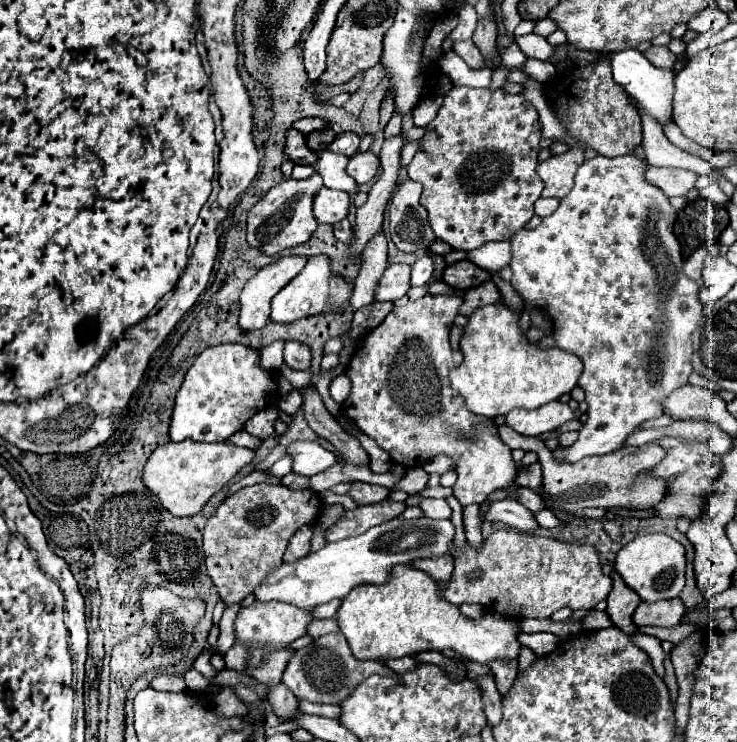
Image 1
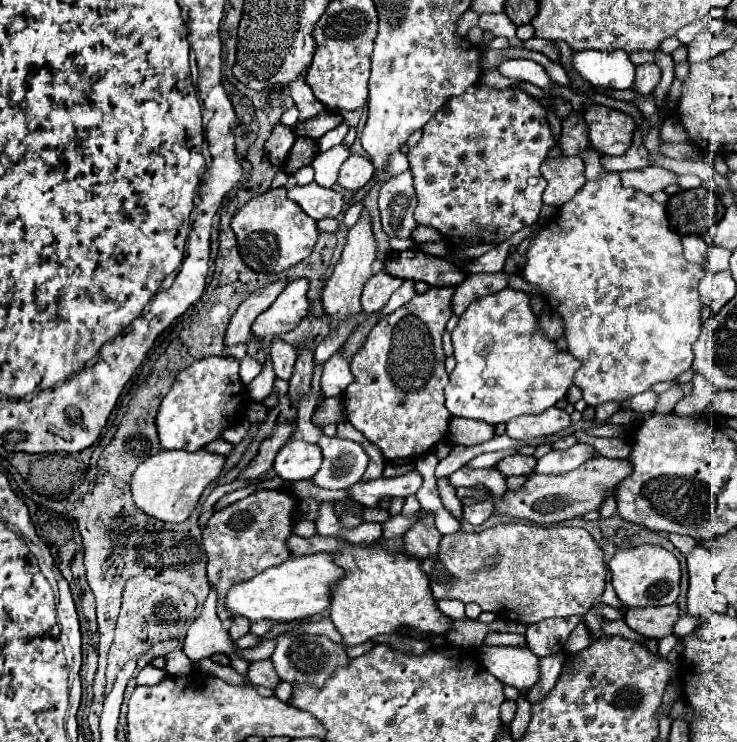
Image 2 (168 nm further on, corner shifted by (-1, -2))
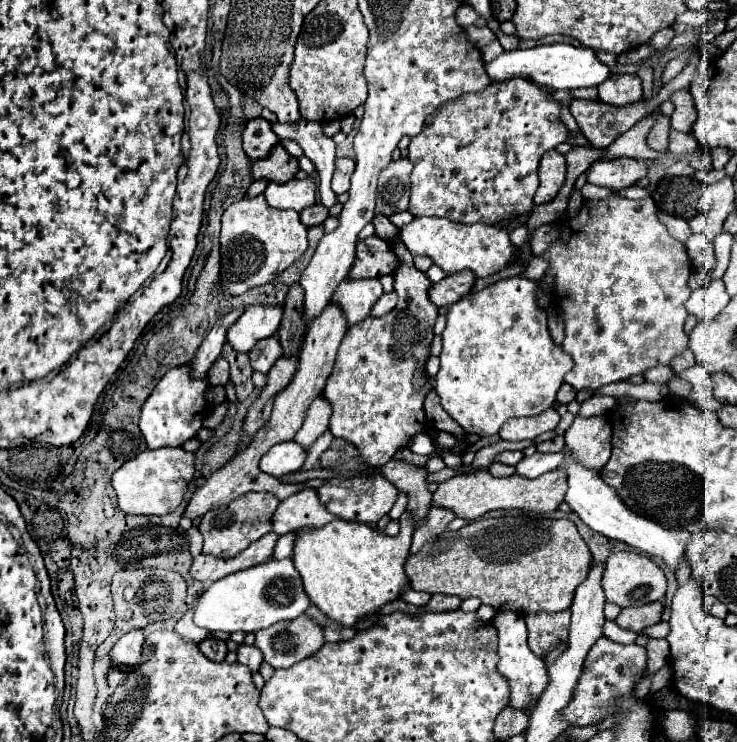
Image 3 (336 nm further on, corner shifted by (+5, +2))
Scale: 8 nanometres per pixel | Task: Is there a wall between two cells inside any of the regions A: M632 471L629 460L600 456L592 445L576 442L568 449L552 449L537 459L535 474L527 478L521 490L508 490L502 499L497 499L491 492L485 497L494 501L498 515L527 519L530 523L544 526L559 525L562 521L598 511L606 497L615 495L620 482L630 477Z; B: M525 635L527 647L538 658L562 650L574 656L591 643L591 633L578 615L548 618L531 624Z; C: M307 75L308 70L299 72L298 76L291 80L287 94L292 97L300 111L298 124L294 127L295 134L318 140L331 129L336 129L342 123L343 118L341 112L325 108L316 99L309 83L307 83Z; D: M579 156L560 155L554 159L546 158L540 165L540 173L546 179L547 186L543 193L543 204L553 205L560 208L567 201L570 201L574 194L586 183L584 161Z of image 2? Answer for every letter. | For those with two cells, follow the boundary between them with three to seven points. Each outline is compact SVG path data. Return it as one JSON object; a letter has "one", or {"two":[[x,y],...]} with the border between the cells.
{"A":{"two":[[597,455],[566,472],[559,474],[535,474]]},"B":{"two":[[581,618],[569,633],[563,650]]},"C":{"two":[[324,107],[312,118],[298,124]]},"D":"one"}

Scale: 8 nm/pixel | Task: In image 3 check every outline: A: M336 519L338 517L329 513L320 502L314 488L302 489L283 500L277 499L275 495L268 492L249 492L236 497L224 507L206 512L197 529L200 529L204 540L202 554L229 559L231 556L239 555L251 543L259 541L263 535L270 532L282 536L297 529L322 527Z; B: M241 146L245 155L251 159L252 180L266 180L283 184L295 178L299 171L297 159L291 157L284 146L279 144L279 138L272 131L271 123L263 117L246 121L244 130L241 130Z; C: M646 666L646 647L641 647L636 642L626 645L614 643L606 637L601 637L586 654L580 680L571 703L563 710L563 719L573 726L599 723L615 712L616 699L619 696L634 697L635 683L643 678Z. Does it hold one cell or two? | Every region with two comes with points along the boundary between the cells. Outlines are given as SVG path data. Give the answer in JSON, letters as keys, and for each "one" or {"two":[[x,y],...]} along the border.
{"A":{"two":[[279,500],[270,518],[271,531]]},"B":{"two":[[278,144],[276,143],[266,155],[251,162]]},"C":"one"}

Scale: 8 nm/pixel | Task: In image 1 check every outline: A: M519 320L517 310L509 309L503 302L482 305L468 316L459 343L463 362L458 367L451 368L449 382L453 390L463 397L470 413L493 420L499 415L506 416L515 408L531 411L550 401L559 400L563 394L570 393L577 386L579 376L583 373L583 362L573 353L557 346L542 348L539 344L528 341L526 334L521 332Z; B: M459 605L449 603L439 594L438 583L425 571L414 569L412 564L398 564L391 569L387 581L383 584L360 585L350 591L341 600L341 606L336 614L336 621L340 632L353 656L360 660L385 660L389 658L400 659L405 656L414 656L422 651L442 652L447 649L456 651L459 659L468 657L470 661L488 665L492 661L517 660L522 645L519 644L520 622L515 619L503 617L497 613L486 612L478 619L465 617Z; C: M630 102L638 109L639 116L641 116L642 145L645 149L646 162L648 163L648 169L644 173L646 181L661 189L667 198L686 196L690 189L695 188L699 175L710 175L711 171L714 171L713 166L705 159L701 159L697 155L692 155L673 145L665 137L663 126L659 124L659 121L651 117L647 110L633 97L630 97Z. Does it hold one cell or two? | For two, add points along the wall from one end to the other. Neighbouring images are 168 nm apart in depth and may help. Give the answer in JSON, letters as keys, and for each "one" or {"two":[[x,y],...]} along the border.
{"A":"one","B":"one","C":{"two":[[648,166],[683,167],[692,170],[698,175]]}}

